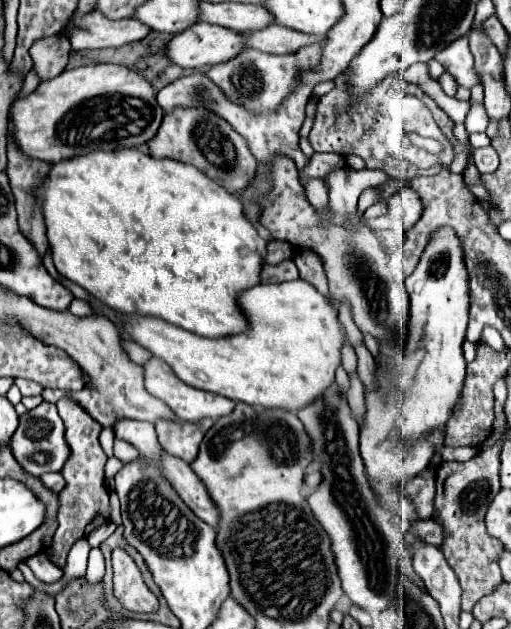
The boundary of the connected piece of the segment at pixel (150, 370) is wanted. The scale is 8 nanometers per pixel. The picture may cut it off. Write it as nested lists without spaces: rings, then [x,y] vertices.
[[[151,358],[143,368],[145,368],[145,388],[153,396],[161,398],[175,412],[175,416],[179,416],[181,420],[189,420],[189,422],[197,422],[201,418],[213,418],[213,420],[217,420],[221,416],[231,414],[233,408],[235,408],[235,402],[231,402],[231,400],[225,400],[225,398],[221,398],[217,394],[209,394],[205,390],[191,388],[185,382],[181,382],[161,358]]]

